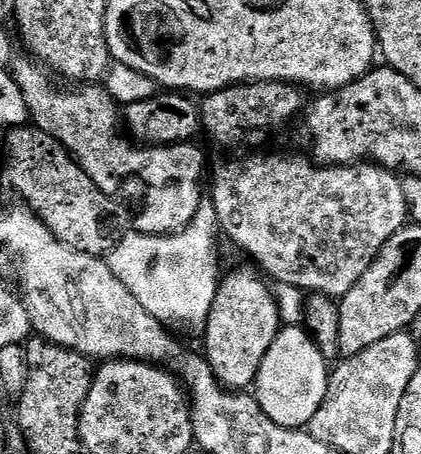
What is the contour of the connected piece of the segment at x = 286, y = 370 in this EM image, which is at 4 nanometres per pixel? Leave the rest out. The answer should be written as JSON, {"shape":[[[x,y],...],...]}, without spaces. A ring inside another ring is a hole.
{"shape":[[[286,325],[268,348],[257,372],[255,395],[273,422],[283,427],[308,427],[315,411],[323,404],[329,392],[329,362],[320,352],[313,337],[302,325]]]}

